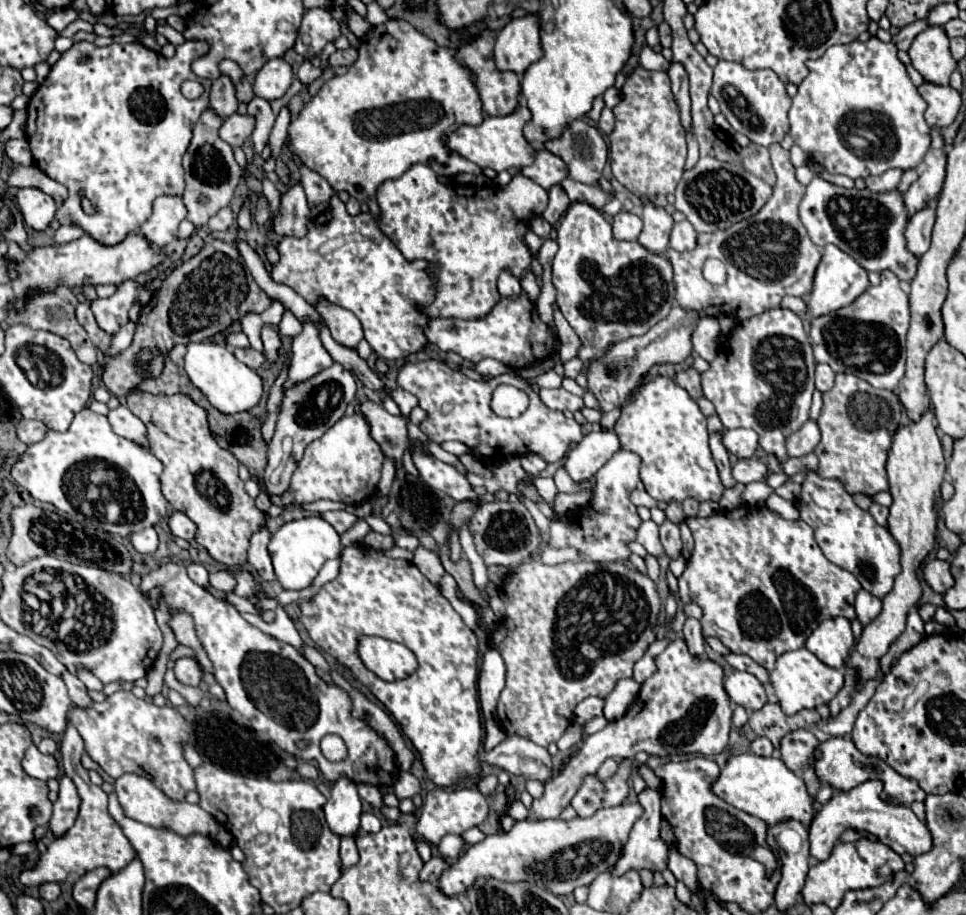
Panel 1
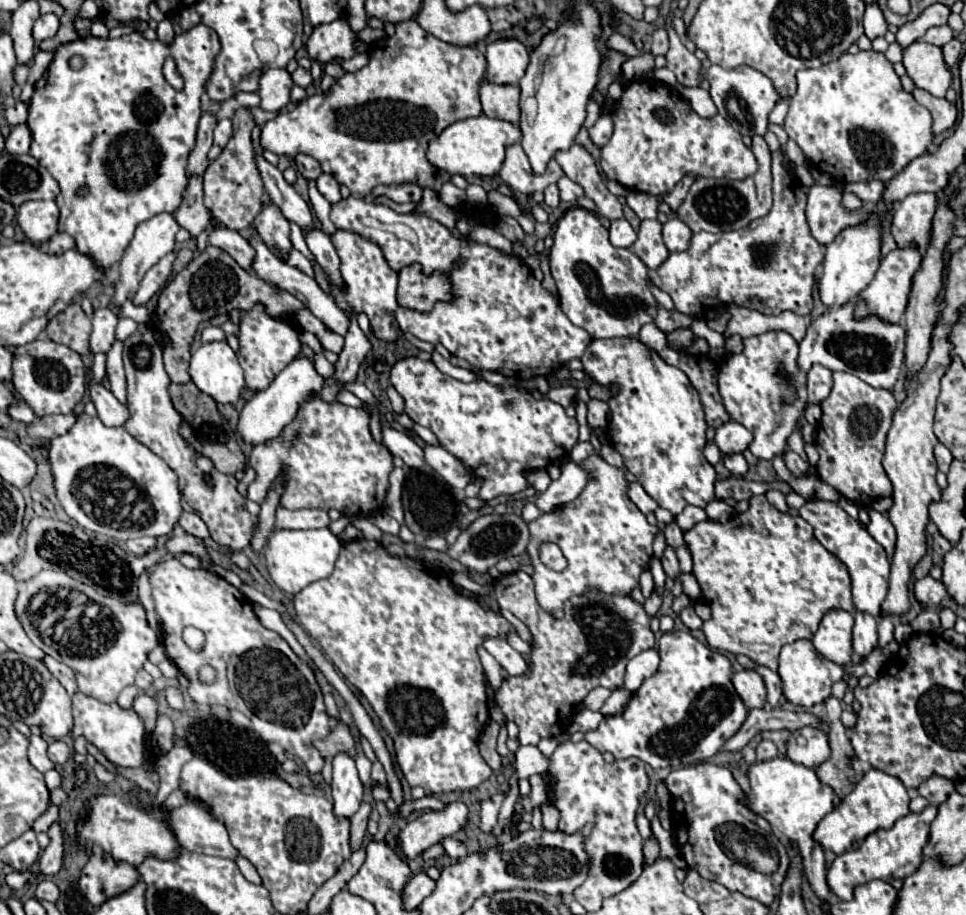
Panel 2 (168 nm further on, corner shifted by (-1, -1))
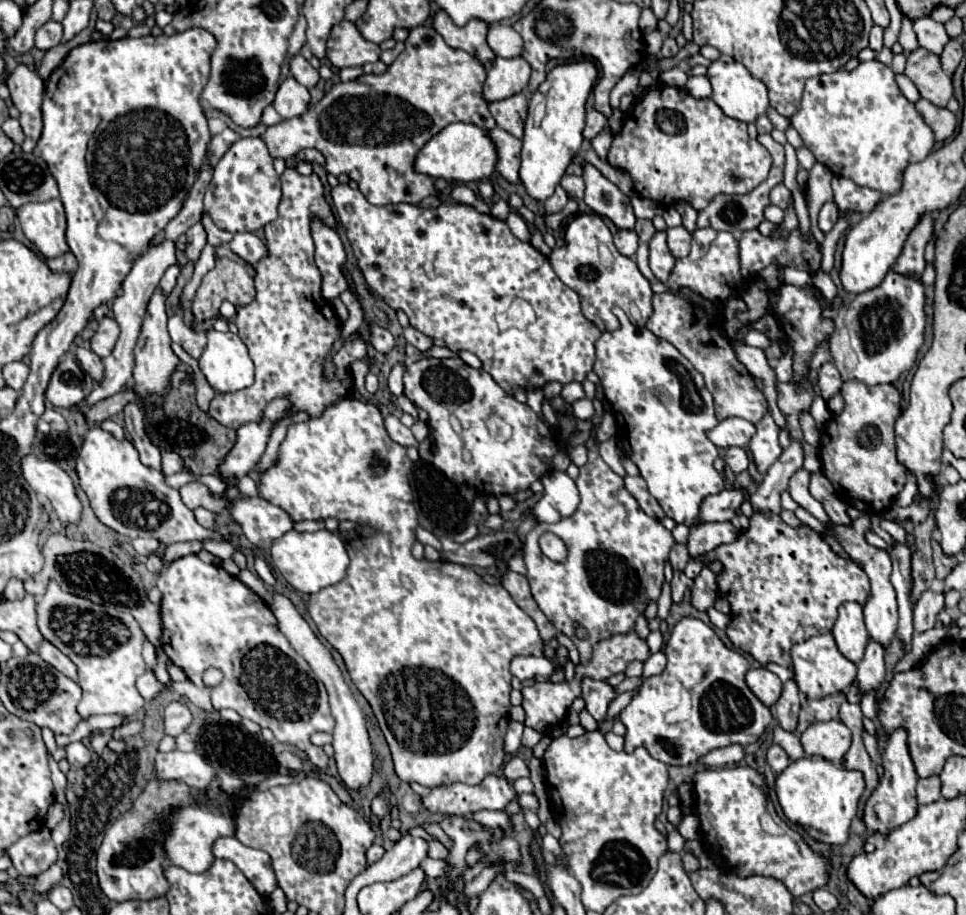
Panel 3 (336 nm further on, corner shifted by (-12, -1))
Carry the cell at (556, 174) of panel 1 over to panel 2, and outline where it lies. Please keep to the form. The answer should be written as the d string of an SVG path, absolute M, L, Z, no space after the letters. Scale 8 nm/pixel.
M514 143L506 149L506 161L502 163L502 169L498 171L498 177L514 193L524 193L524 195L544 191L550 183L556 183L562 175L564 175L564 171L554 159L548 163L544 175L540 175L540 177L530 175L530 163L518 143Z

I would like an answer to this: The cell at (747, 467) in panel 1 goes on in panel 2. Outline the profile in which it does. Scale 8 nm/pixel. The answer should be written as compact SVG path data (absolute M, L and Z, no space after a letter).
M742 453L726 455L726 457L724 457L724 467L726 467L732 475L736 475L736 477L746 475L746 471L748 471L748 463L746 463L746 459L744 459Z

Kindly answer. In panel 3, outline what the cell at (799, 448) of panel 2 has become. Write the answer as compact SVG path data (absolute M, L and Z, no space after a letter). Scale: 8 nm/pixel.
M825 363L819 371L819 389L821 389L821 397L825 401L829 401L833 395L839 393L843 385L841 373L837 371L837 367L833 367L833 363Z

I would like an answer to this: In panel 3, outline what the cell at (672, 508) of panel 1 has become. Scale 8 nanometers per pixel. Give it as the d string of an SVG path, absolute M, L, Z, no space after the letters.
M675 543L673 549L671 549L671 555L669 555L669 561L673 565L673 569L685 569L685 565L689 563L689 551L687 551L687 545L683 543Z

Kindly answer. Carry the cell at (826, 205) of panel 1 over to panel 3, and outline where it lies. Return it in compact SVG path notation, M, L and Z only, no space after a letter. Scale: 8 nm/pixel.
M829 201L829 203L825 203L821 207L821 211L819 211L819 227L821 227L823 233L829 233L833 229L833 225L837 223L839 213L841 211L839 211L839 207L833 201Z

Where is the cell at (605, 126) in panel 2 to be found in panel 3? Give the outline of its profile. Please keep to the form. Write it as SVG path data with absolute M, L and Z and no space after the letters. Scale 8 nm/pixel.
M603 129L599 135L595 135L595 137L591 139L591 145L593 145L595 153L597 153L601 159L607 157L607 151L609 151L611 143L613 143L613 133L611 133L611 129Z

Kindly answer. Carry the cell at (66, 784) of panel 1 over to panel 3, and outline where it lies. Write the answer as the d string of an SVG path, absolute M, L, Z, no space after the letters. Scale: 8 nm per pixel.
M55 863L55 865L51 865L47 871L43 871L37 879L35 879L35 891L37 893L45 893L45 891L49 891L53 885L57 885L59 881L61 881L61 875L63 875L63 869Z

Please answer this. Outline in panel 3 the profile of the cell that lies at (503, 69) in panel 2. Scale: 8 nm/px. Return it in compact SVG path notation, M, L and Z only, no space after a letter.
M521 55L513 59L495 57L495 61L487 71L483 95L487 101L499 101L515 93L523 93L527 91L529 77L531 77L531 67L529 63L525 63Z

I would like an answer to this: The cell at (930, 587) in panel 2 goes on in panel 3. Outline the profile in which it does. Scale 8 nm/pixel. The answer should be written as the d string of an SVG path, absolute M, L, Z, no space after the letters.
M925 591L913 609L913 627L915 631L927 631L935 625L939 611L945 609L945 595L935 591Z

